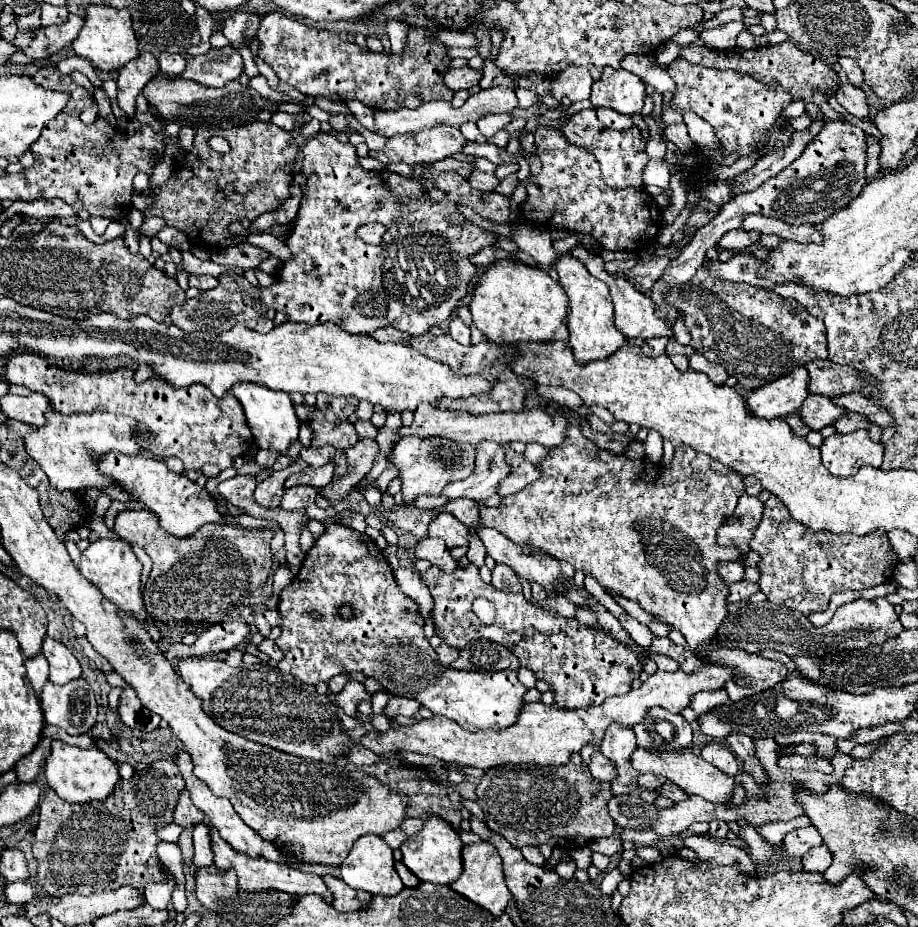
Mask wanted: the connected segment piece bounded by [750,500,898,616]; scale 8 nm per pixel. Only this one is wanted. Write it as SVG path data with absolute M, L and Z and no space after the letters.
M768 500L764 504L762 522L754 530L750 550L760 554L760 590L768 600L784 604L804 616L824 612L834 592L864 590L888 582L898 564L898 556L894 554L884 530L866 536L836 536L830 532L816 534L804 524L794 522L780 500Z

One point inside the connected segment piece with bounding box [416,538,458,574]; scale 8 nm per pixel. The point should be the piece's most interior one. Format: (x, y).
(431, 549)

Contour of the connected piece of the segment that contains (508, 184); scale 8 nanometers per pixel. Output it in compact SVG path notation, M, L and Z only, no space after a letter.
M510 174L508 178L504 178L504 180L500 182L500 186L496 188L496 192L498 192L498 194L502 194L502 196L506 196L506 198L510 198L510 196L512 196L512 192L514 192L514 188L516 188L516 184L518 184L516 174Z

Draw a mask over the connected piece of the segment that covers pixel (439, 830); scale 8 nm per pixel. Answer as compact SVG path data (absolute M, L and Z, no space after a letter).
M430 816L418 834L408 836L408 840L400 844L400 852L406 868L422 882L452 884L462 874L462 842L452 826L440 816Z

